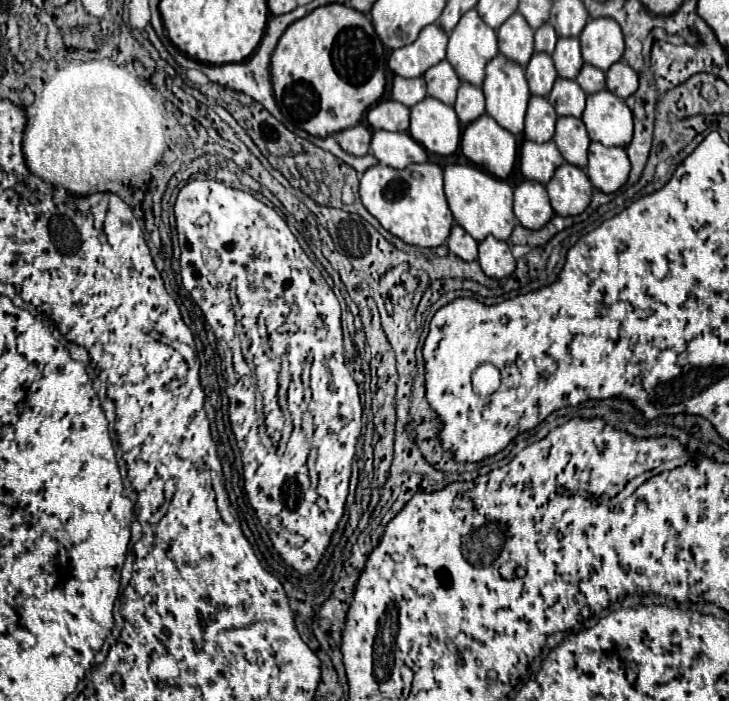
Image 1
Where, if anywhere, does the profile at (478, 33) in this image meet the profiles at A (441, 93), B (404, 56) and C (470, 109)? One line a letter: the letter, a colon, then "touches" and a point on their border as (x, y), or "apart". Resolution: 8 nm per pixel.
A: touches (454, 69)
B: touches (446, 46)
C: touches (471, 84)

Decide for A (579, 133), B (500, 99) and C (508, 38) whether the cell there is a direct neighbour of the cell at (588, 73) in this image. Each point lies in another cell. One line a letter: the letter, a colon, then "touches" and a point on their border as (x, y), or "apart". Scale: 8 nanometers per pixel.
A: apart
B: apart
C: apart

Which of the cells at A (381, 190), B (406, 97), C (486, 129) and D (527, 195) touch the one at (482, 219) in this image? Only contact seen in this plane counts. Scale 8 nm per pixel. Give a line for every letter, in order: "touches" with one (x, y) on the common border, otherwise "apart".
A: touches (446, 198)
B: apart
C: touches (487, 171)
D: touches (512, 206)

